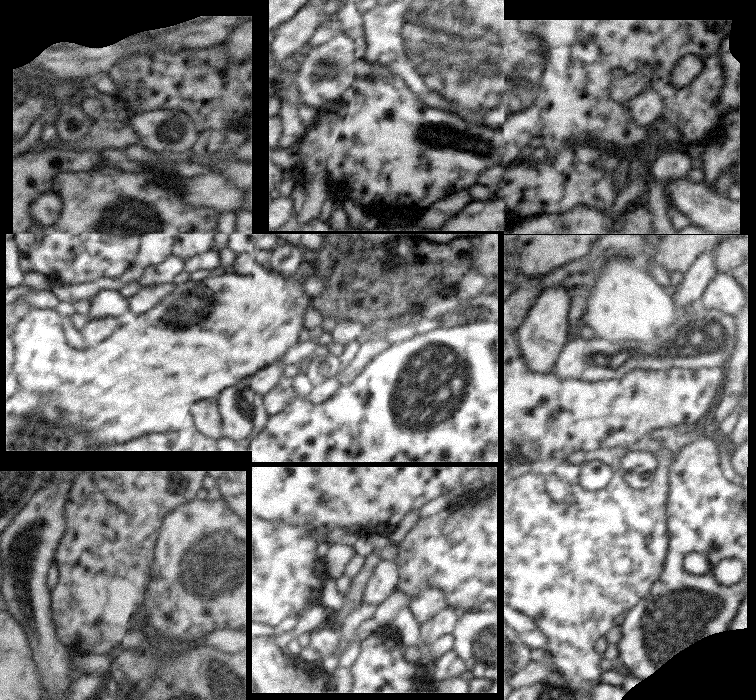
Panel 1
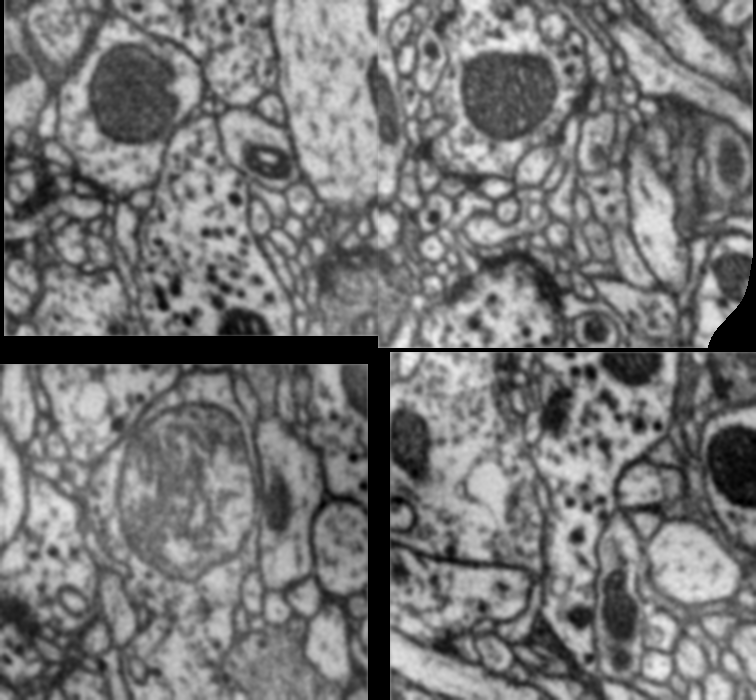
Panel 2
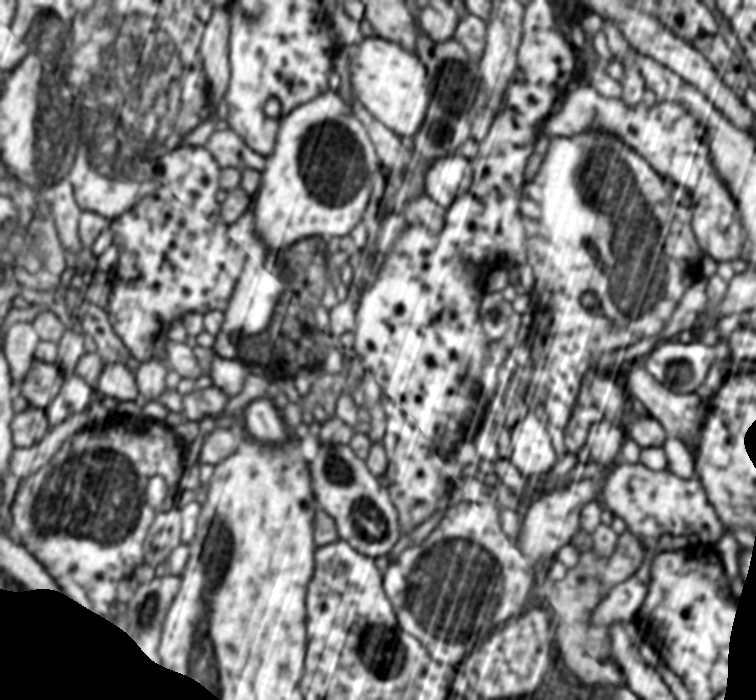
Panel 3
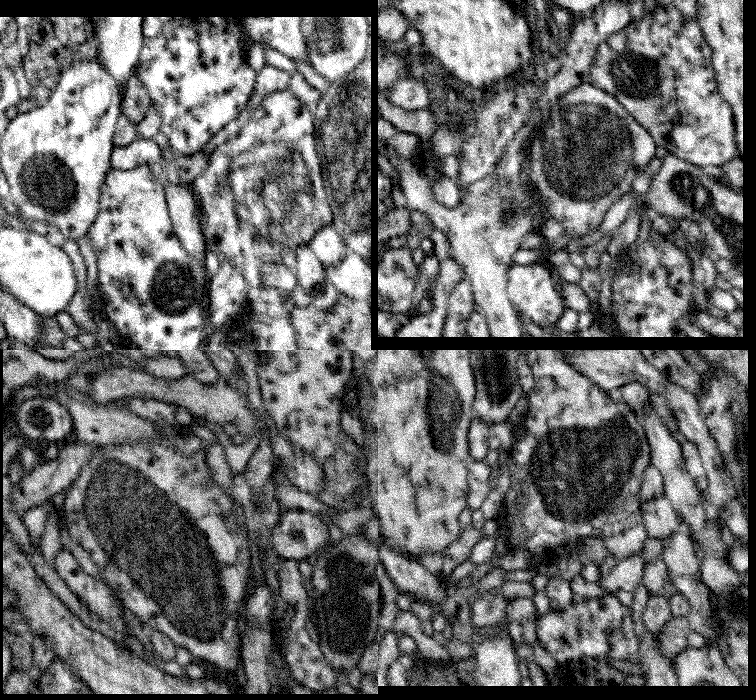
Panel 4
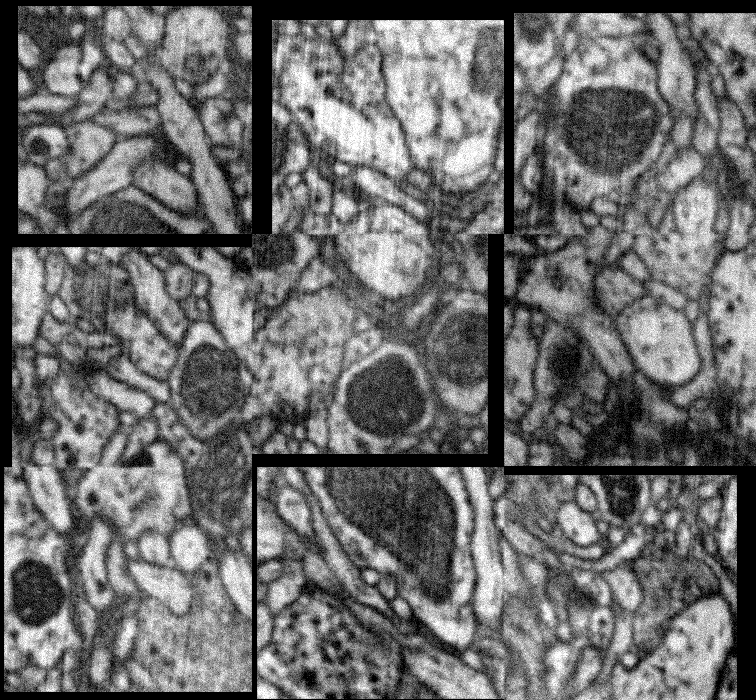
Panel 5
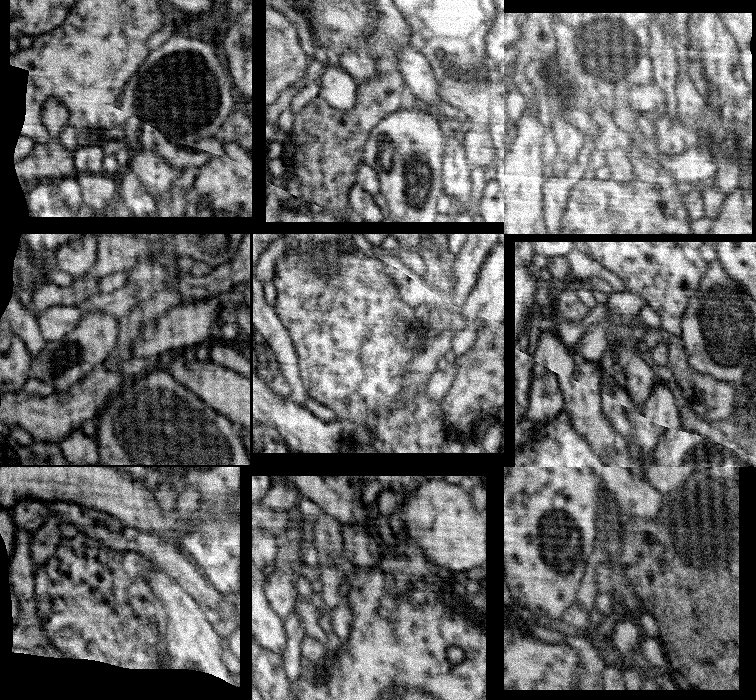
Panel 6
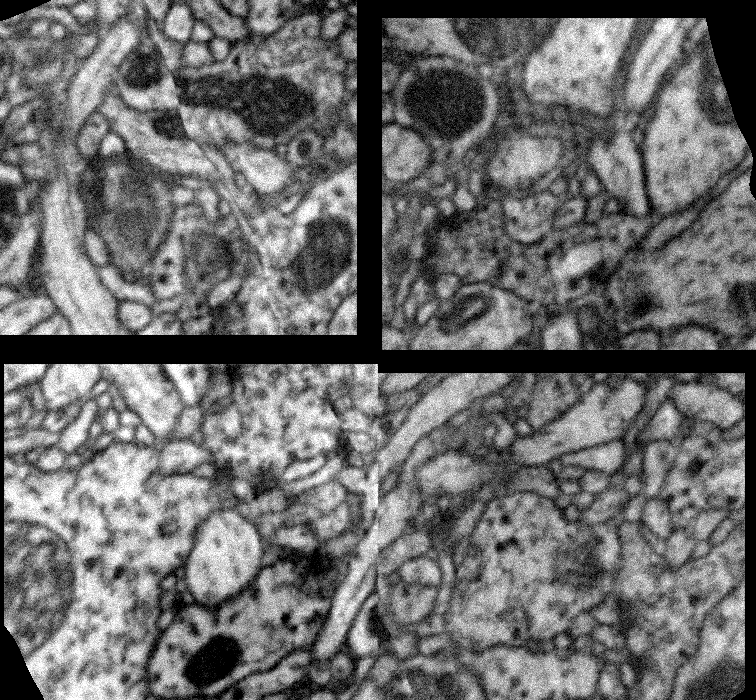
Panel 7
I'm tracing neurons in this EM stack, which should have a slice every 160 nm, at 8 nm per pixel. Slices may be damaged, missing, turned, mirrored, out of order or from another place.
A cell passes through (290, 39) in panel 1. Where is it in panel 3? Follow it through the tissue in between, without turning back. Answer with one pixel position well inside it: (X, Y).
(18, 345)

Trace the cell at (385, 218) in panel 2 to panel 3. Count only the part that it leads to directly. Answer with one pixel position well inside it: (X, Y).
(261, 422)

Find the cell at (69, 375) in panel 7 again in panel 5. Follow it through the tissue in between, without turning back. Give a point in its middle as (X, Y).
(510, 451)

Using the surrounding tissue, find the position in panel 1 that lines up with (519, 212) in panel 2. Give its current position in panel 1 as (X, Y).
(235, 197)

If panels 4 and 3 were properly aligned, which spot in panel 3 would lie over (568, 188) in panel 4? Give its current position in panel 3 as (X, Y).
(480, 560)

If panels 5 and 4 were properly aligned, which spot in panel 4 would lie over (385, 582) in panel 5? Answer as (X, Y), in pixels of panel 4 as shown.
(153, 619)

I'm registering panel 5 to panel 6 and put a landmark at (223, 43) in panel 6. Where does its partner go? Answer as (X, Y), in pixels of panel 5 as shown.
(438, 344)

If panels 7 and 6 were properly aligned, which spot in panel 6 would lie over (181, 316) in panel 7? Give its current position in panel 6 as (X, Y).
(287, 427)

